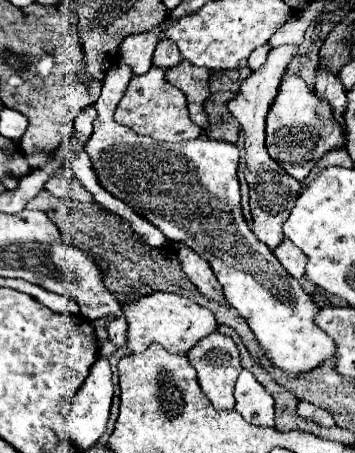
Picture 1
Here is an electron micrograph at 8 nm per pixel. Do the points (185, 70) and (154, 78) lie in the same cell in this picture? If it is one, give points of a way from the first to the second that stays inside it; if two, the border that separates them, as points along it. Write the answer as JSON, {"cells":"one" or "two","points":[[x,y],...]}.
{"cells":"two","points":[[163,69],[166,80],[172,86],[178,88],[178,90],[182,90],[186,95],[190,118],[204,132]]}

